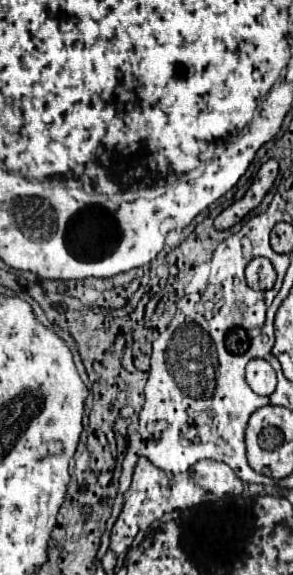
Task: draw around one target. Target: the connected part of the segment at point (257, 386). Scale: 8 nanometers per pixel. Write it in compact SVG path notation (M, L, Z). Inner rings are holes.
M257 358L251 360L247 364L247 384L251 386L251 390L259 396L271 396L275 392L277 386L277 378L275 378L275 370L271 368L269 362Z

